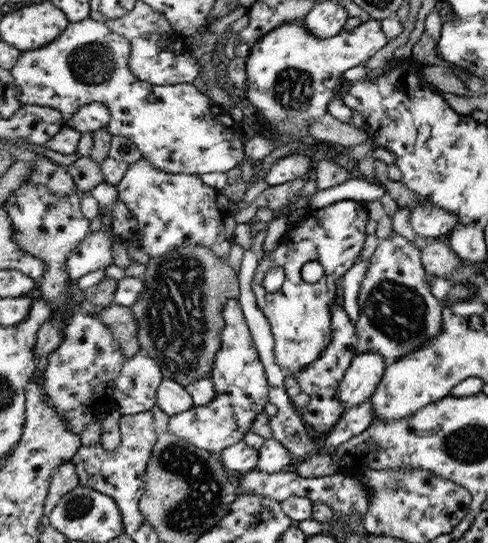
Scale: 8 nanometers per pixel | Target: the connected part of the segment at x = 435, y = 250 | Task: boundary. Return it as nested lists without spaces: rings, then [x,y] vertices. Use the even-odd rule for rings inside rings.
[[[431,240],[422,248],[421,260],[430,275],[440,277],[449,276],[456,267],[465,264],[447,243],[438,240]]]

